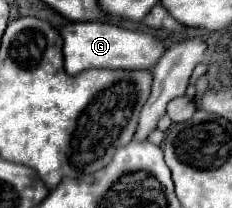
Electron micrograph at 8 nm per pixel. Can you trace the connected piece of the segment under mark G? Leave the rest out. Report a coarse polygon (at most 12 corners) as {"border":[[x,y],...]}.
{"border":[[109,22],[57,28],[67,74],[143,70],[165,46]]}

